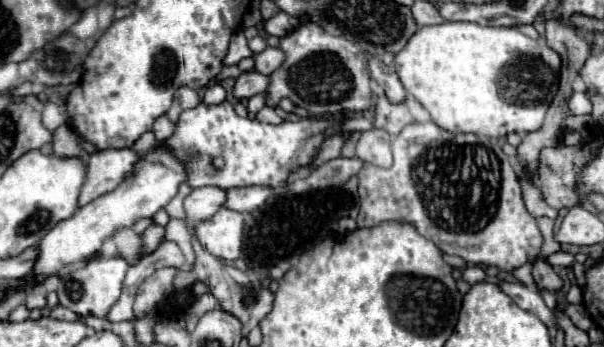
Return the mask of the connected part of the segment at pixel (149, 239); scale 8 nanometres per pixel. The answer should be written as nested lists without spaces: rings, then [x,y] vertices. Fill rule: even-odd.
[[[149,226],[143,234],[141,234],[141,242],[143,242],[143,256],[155,252],[159,248],[159,244],[165,240],[165,228],[163,226]]]

